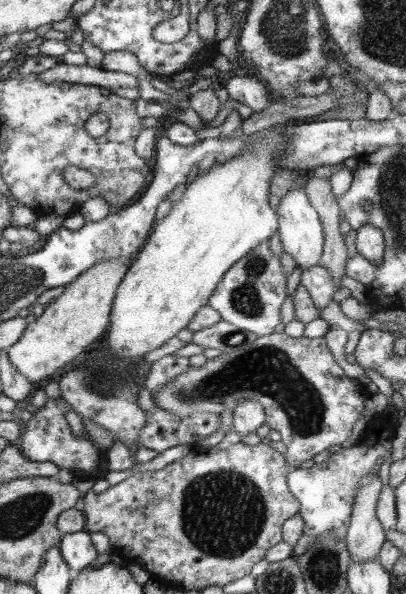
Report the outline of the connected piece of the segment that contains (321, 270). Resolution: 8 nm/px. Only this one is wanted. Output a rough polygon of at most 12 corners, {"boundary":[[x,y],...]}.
{"boundary":[[308,267],[301,284],[318,312],[333,300],[336,284],[330,270]]}

